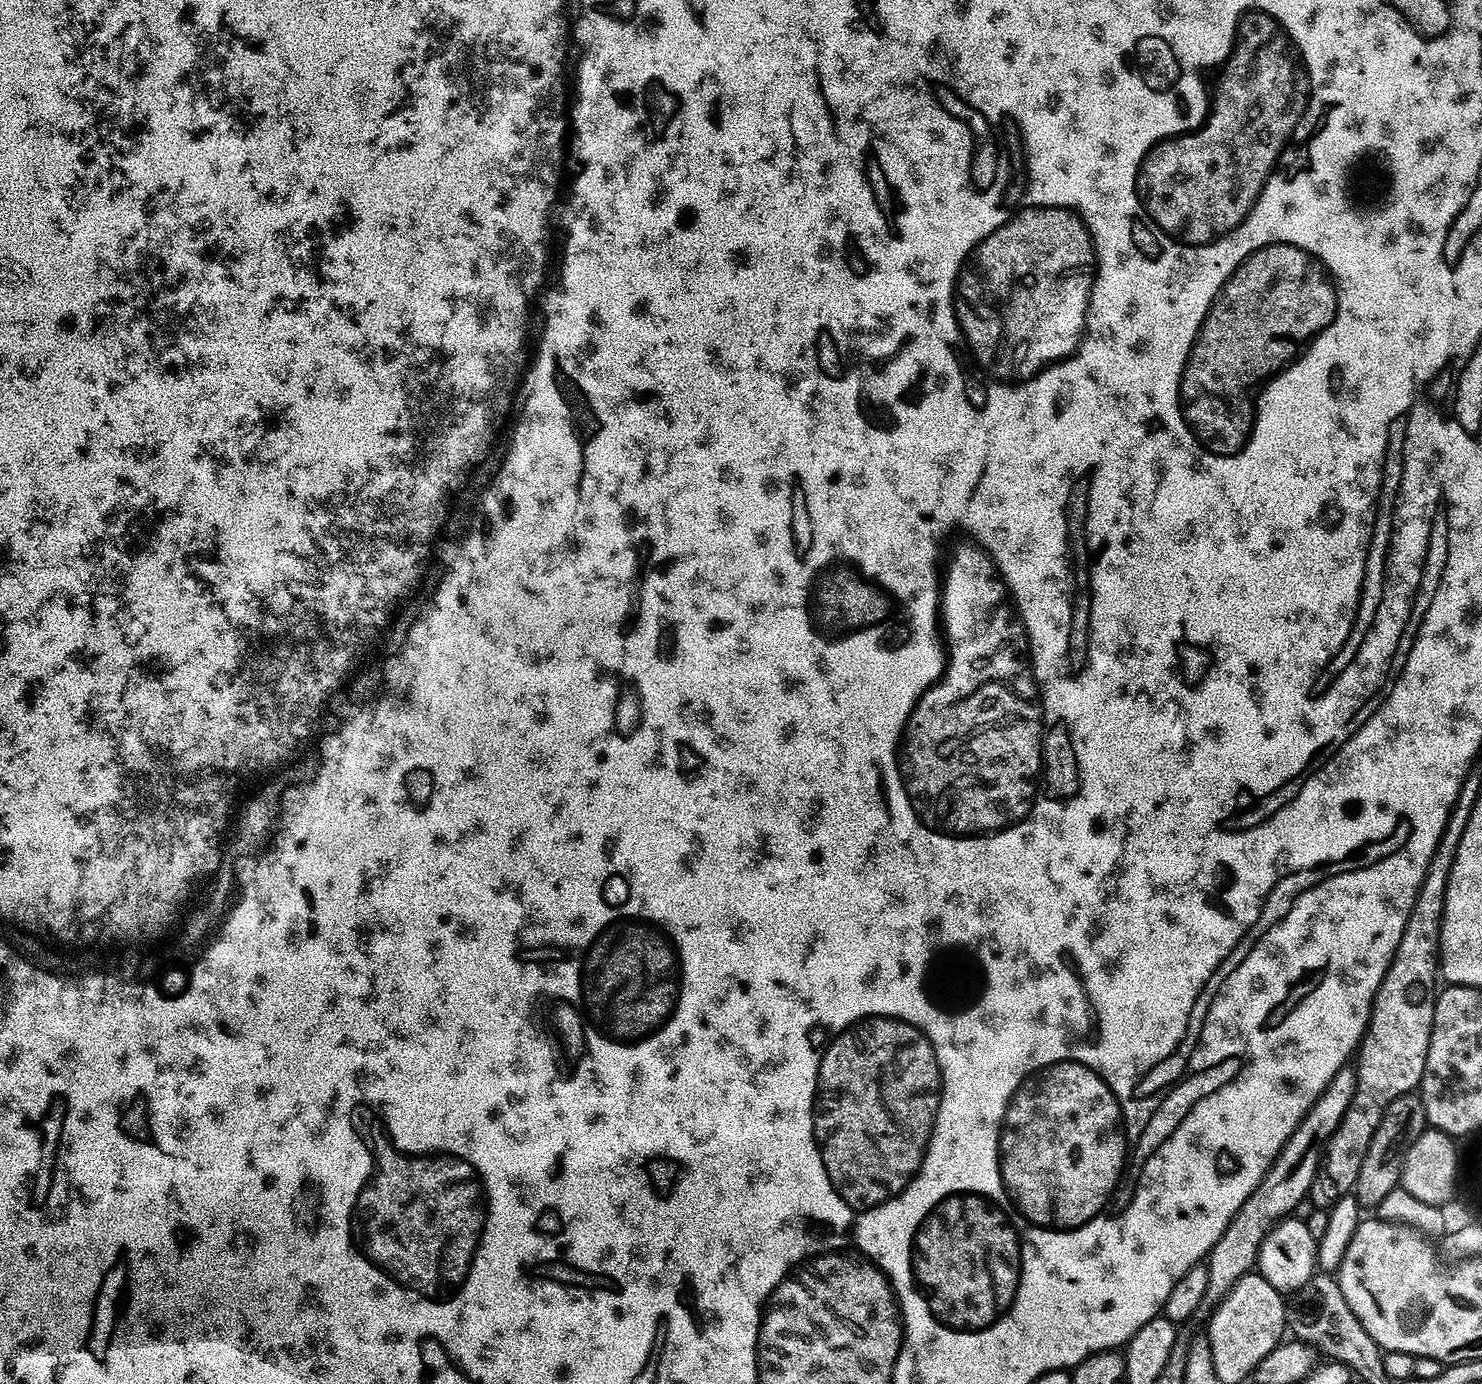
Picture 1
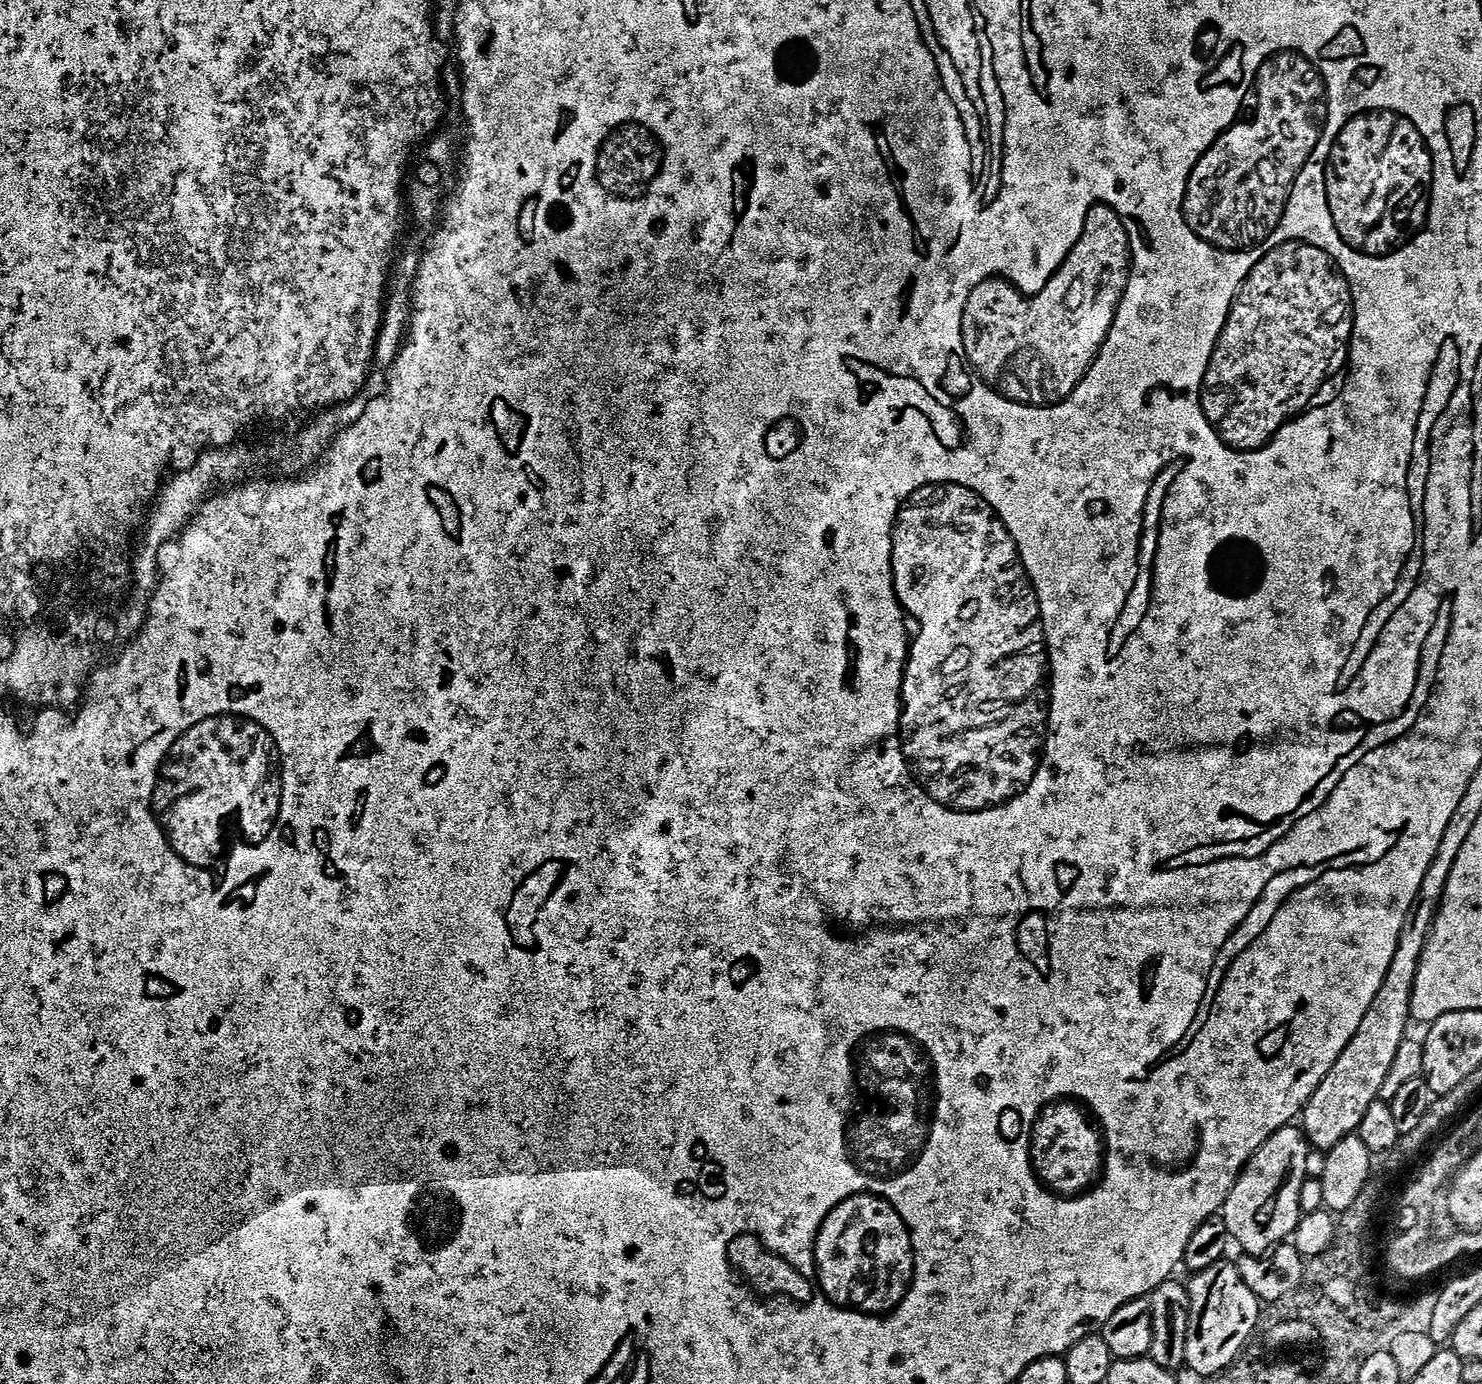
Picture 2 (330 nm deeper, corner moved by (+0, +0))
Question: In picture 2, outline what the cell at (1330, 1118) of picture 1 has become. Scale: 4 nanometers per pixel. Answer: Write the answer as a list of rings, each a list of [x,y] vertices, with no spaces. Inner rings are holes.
[[[1460,824],[1446,830],[1438,846],[1438,854],[1434,862],[1430,862],[1426,878],[1422,878],[1420,899],[1408,914],[1394,950],[1394,958],[1390,962],[1390,970],[1386,970],[1386,978],[1370,1010],[1366,1010],[1354,1038],[1350,1038],[1346,1050],[1342,1050],[1338,1062],[1334,1062],[1330,1074],[1326,1074],[1303,1110],[1302,1131],[1313,1149],[1331,1150],[1353,1135],[1359,1129],[1362,1118],[1366,1118],[1366,1110],[1370,1110],[1372,1103],[1381,1099],[1383,1092],[1380,1091],[1396,1064],[1396,1055],[1404,1044],[1404,1035],[1412,1020],[1412,991],[1420,959],[1428,945],[1428,936],[1436,925],[1436,915],[1440,912],[1440,903],[1444,901],[1446,882],[1450,882],[1450,870],[1454,870],[1454,862],[1458,862],[1458,854],[1465,842],[1464,828],[1460,828]]]

